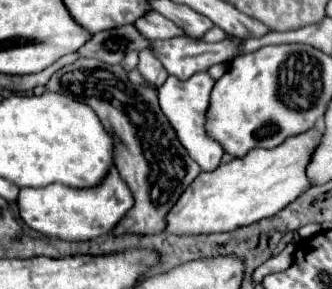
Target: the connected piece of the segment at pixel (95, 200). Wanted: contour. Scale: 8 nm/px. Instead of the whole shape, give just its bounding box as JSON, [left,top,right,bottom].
[18,167,134,241]

